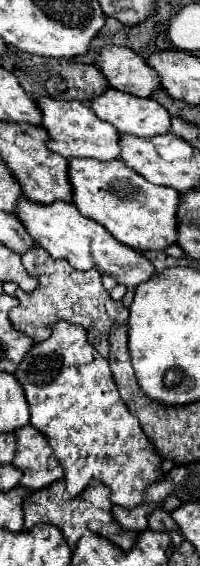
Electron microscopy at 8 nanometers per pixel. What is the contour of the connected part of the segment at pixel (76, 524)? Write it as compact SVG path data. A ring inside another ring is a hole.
M58 480L38 492L34 492L30 498L26 498L24 502L24 530L32 528L34 524L40 524L40 522L46 522L46 524L54 524L62 530L62 534L66 534L66 540L68 544L74 548L76 546L76 532L80 532L80 528L102 528L102 526L110 526L112 528L112 542L116 546L120 546L122 550L130 550L134 544L136 544L136 538L138 538L138 532L132 532L132 530L124 530L112 516L112 502L110 502L110 490L100 484L98 480L92 480L86 490L82 494L78 494L74 500L64 500L62 494L66 490L66 482L64 480Z

